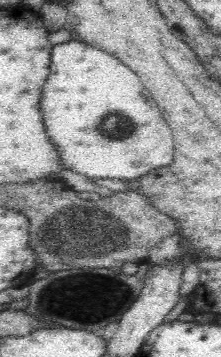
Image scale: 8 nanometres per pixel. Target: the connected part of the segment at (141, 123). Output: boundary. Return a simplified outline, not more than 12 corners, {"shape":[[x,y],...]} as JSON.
{"shape":[[72,38],[41,108],[63,168],[133,180],[173,162],[135,72]]}

